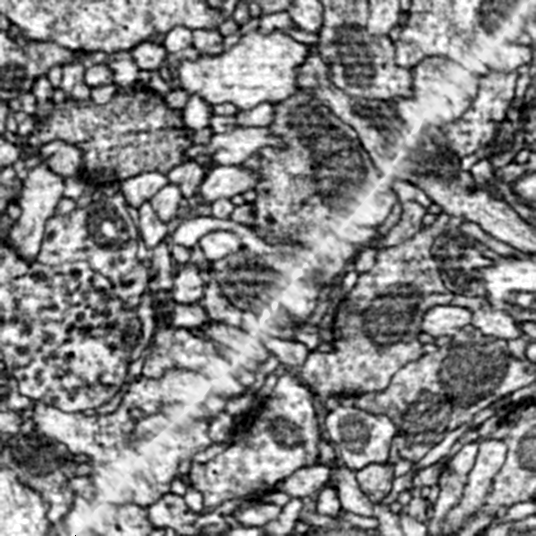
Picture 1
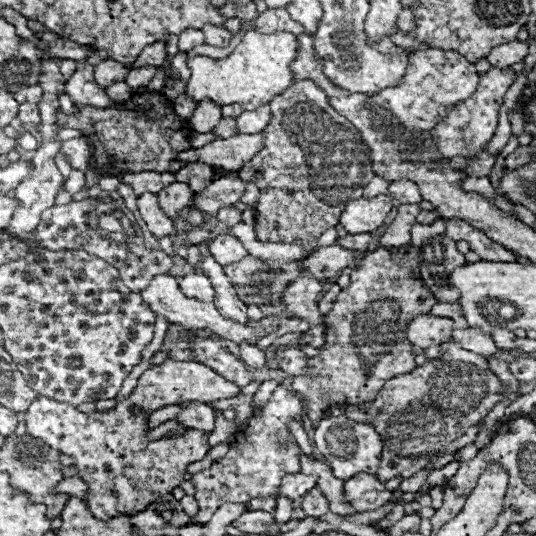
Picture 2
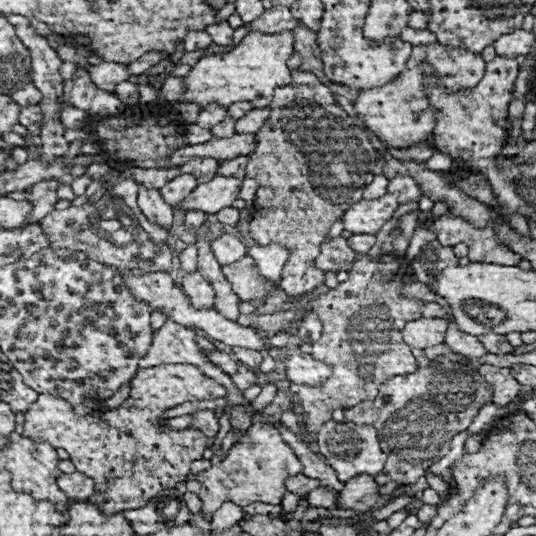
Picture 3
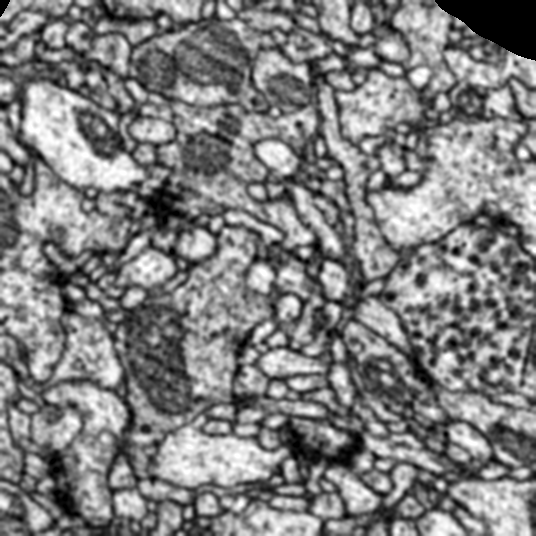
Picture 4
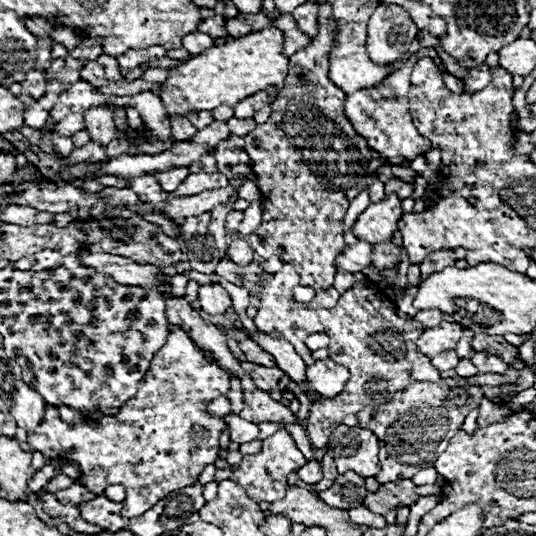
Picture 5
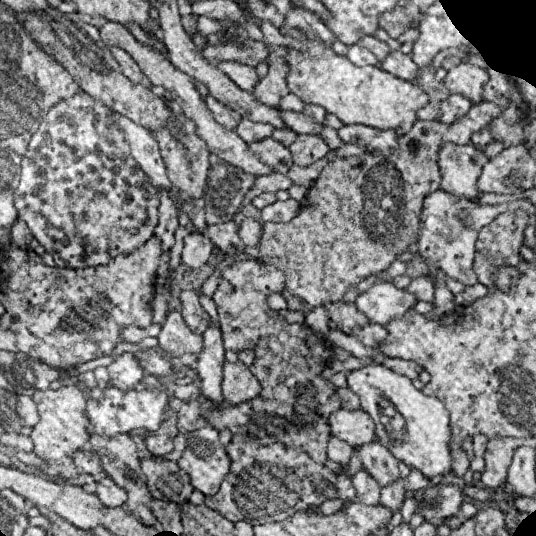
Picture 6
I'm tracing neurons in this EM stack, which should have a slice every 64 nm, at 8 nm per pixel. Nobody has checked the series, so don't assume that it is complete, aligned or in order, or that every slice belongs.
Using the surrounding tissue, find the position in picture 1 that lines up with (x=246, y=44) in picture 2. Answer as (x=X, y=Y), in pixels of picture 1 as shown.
(x=240, y=46)

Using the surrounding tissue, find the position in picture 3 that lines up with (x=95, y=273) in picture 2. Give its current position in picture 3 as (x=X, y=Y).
(x=94, y=275)

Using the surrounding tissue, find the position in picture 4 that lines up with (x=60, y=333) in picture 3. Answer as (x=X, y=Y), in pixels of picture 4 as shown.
(x=476, y=308)

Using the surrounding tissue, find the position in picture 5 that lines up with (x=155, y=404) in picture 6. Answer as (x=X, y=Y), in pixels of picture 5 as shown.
(x=287, y=442)

